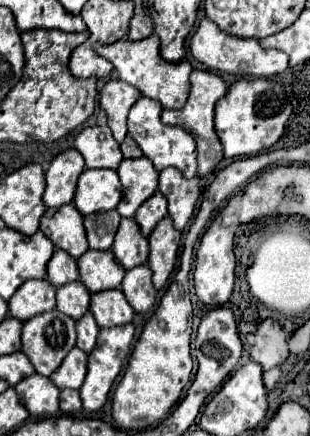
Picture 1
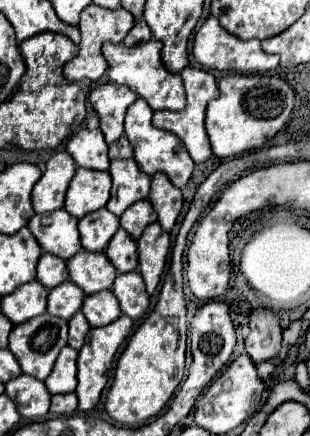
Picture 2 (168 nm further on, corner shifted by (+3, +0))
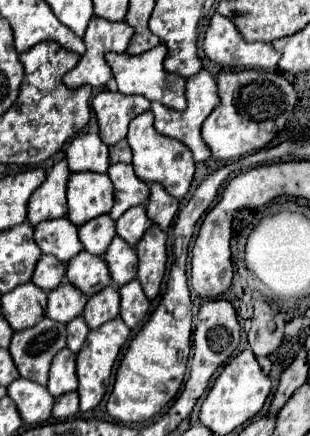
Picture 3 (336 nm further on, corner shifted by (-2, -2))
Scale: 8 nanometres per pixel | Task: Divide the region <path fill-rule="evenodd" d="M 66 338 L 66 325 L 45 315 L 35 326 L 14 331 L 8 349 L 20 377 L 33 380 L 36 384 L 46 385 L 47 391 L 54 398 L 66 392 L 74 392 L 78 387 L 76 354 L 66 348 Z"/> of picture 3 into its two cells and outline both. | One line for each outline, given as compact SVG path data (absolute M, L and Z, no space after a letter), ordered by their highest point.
M47 315L33 327L14 331L8 350L17 371L19 371L20 377L26 380L33 380L36 384L47 385L53 357L62 348L66 347L66 338L66 325L56 322L52 318L47 318Z
M62 348L53 357L46 387L54 398L58 398L66 392L76 391L78 387L76 354L69 348Z

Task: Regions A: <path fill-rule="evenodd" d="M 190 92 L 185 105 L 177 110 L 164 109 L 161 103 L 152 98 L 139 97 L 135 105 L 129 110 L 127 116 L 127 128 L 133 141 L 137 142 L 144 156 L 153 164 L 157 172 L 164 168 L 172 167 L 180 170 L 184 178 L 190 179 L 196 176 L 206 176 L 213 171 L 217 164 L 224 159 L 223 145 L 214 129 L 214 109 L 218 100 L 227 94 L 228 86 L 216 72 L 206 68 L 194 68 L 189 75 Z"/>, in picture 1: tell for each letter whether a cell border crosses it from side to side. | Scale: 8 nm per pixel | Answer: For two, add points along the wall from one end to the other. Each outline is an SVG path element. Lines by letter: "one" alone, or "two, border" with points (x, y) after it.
A: two, border (163, 108), (160, 119), (164, 123), (178, 125), (191, 135), (195, 144), (198, 175)

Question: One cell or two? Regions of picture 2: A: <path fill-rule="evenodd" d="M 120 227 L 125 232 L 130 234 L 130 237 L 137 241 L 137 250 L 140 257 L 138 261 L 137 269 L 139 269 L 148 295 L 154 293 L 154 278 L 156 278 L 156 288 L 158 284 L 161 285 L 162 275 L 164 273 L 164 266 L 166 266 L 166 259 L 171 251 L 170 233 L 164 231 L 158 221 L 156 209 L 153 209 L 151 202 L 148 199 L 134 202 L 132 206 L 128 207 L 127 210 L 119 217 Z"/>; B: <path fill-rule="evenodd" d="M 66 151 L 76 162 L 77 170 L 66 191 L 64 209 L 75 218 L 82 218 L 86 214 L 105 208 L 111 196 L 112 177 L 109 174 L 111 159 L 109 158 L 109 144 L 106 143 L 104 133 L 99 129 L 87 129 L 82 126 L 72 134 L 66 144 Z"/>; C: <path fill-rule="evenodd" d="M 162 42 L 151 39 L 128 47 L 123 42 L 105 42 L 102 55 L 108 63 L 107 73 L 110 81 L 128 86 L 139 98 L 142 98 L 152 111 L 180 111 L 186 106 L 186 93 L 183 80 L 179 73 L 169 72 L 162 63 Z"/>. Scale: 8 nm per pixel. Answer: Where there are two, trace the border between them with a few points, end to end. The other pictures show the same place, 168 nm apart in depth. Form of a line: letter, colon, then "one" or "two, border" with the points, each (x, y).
A: two, border (156, 221), (150, 223), (141, 232), (137, 241)
B: two, border (77, 167), (93, 169), (108, 171)
C: one

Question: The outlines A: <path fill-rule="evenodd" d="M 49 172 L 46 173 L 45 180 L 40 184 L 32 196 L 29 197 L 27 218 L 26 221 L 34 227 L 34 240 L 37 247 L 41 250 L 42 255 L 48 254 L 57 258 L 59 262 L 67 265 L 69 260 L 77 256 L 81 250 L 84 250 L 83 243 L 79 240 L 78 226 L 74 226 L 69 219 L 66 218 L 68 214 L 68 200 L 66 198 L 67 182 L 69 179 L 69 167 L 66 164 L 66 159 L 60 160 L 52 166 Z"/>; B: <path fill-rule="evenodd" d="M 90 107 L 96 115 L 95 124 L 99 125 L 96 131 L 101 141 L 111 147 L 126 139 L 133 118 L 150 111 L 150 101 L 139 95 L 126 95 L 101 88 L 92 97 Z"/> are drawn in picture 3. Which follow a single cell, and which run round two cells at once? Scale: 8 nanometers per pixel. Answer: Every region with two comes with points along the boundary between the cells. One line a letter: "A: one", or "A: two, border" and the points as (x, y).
A: two, border (65, 217), (44, 219), (34, 227)
B: one

